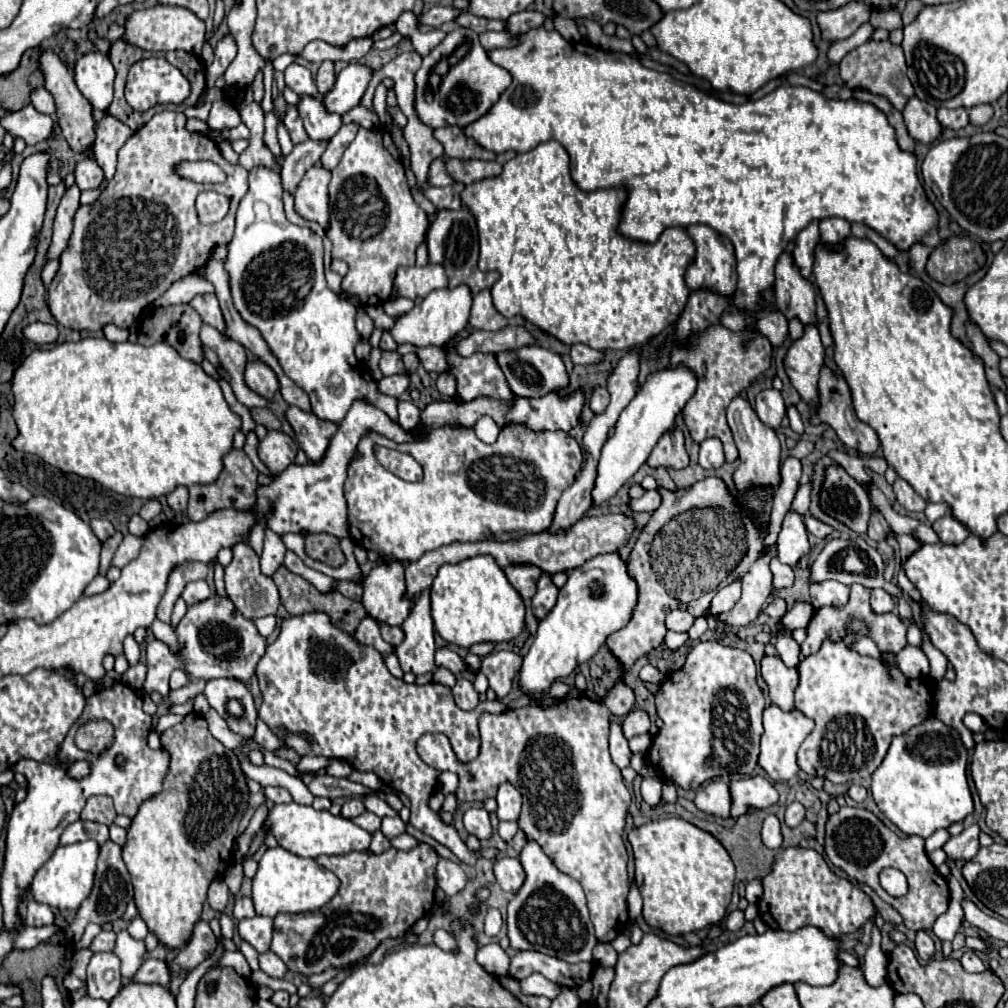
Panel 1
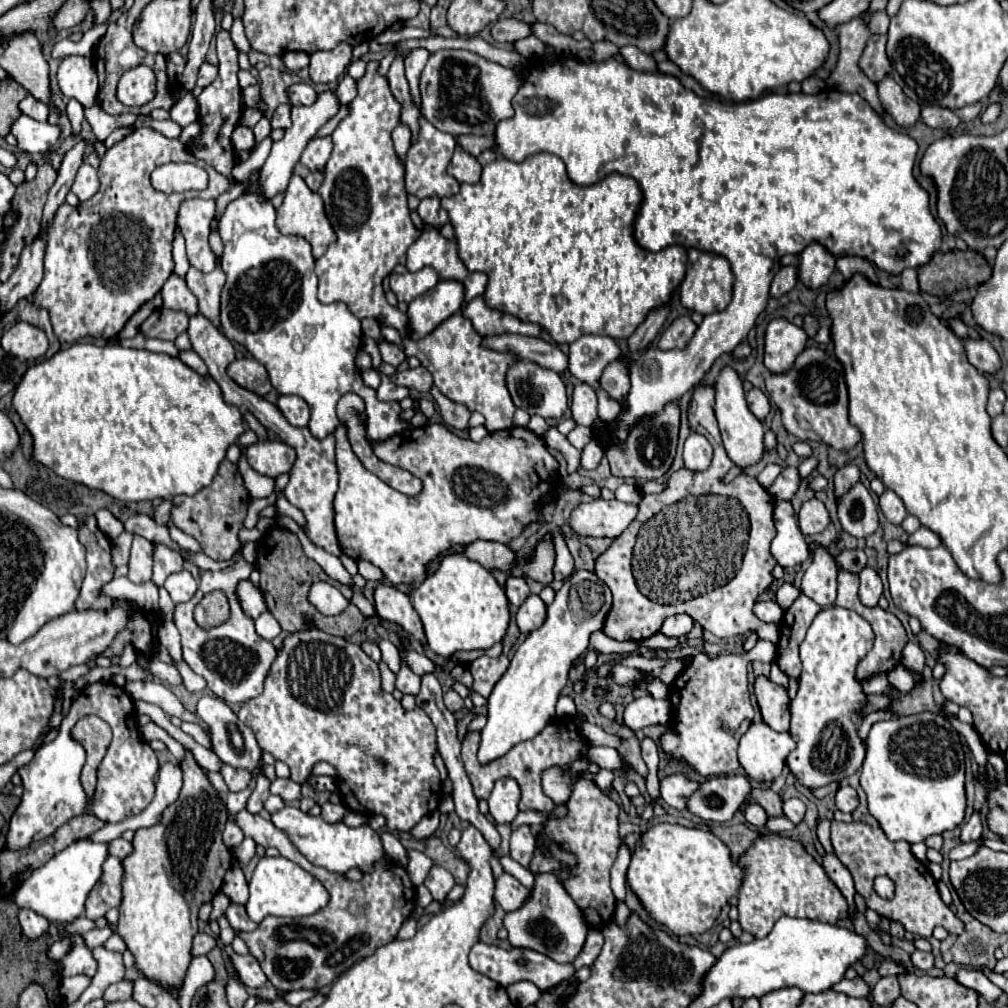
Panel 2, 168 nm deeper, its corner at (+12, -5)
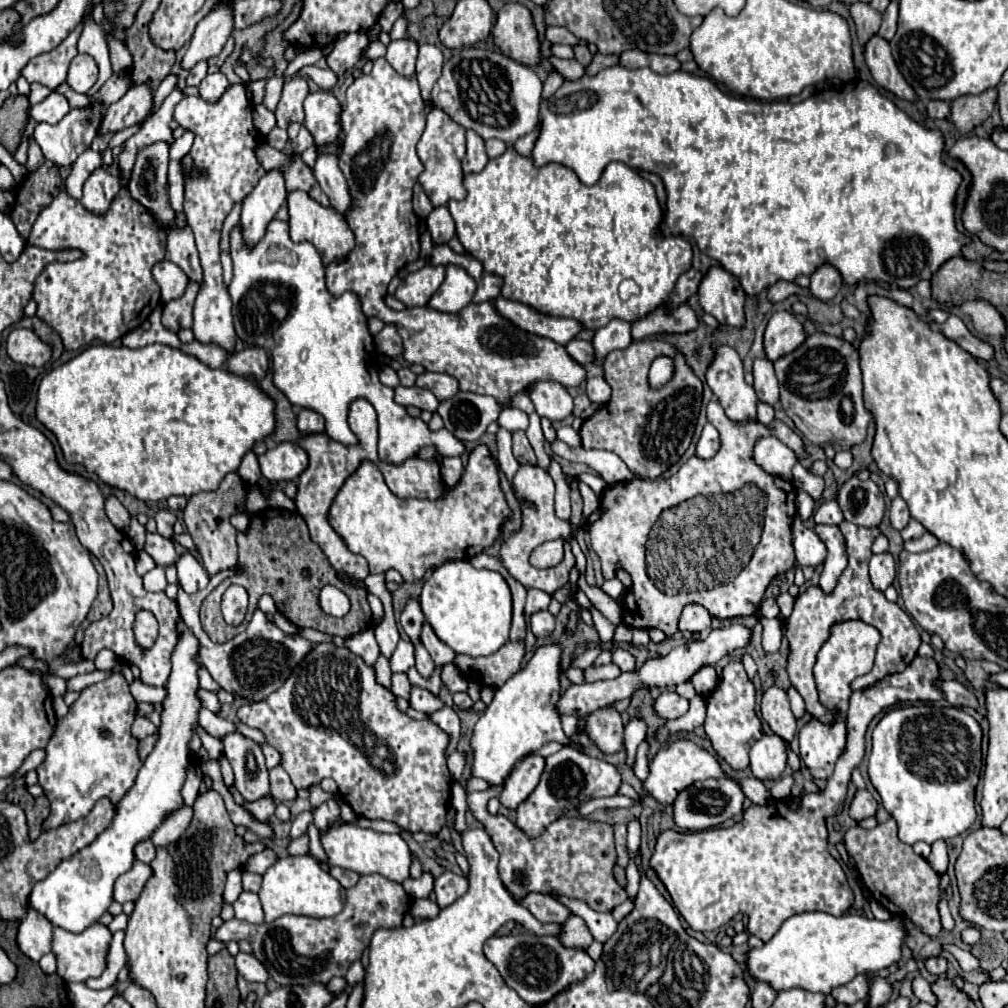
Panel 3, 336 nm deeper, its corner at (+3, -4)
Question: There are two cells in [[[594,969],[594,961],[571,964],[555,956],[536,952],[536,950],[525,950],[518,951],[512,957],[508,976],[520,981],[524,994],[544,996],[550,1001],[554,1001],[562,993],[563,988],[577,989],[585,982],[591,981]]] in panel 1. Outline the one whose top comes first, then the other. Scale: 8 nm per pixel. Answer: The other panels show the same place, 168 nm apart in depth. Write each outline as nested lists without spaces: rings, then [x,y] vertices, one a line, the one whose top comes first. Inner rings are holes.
[[[525,950],[518,951],[512,957],[508,976],[522,981],[523,978],[538,973],[560,987],[577,989],[585,982],[591,981],[594,969],[594,961],[571,964],[536,950]]]
[[[533,973],[528,978],[523,978],[520,981],[520,986],[524,994],[529,994],[531,996],[544,996],[550,1001],[554,1001],[558,998],[558,995],[562,993],[563,987],[555,984],[555,982],[549,982],[547,978],[541,976],[538,973]]]

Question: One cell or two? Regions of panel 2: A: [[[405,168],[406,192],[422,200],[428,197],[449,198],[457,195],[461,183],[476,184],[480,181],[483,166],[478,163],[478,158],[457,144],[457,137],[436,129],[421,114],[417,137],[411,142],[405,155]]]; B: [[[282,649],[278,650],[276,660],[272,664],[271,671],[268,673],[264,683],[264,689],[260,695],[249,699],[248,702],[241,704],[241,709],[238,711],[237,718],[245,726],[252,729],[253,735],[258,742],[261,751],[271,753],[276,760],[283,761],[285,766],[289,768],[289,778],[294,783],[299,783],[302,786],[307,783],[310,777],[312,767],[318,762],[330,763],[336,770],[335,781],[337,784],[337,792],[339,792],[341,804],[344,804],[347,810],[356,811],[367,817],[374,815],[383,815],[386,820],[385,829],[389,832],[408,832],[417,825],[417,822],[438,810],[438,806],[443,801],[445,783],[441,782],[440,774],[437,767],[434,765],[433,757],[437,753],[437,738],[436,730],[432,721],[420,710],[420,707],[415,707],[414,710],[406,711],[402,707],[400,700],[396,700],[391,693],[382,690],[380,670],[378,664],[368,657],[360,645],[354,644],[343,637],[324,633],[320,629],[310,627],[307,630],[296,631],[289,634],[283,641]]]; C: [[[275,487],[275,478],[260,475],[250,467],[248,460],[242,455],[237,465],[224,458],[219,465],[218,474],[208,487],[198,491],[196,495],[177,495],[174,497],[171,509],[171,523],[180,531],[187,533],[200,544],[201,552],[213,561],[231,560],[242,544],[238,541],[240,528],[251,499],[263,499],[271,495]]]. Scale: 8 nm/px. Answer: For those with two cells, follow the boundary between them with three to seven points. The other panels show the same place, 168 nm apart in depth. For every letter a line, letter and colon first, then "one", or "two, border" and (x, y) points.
A: two, border (456, 143), (446, 171), (460, 183)
B: one
C: two, border (237, 465), (243, 480), (243, 486), (251, 498)

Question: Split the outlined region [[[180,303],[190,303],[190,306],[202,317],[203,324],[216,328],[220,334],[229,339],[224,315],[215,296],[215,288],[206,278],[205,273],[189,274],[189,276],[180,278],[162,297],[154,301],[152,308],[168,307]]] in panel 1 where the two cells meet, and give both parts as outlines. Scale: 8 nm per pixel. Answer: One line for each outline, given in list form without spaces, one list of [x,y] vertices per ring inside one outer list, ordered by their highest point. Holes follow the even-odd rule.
[[[205,273],[189,274],[174,282],[162,297],[154,301],[152,308],[186,304],[201,294],[215,294],[212,282],[206,278]]]
[[[215,294],[198,295],[189,303],[200,314],[203,324],[210,325],[211,328],[216,328],[220,334],[223,334],[226,339],[229,339],[226,333],[224,315]]]

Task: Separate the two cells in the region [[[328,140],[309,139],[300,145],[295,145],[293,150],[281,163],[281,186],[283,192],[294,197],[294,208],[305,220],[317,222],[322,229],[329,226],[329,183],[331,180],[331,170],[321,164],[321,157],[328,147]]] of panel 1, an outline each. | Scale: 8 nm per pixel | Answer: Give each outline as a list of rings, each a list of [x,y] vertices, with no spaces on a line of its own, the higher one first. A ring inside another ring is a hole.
[[[309,139],[300,145],[295,145],[293,150],[281,163],[281,186],[283,192],[294,195],[300,180],[311,166],[321,163],[322,154],[328,147],[328,140]]]
[[[321,163],[311,166],[300,180],[294,197],[294,208],[305,220],[317,222],[322,229],[329,226],[329,183],[331,180],[331,170],[325,168]]]

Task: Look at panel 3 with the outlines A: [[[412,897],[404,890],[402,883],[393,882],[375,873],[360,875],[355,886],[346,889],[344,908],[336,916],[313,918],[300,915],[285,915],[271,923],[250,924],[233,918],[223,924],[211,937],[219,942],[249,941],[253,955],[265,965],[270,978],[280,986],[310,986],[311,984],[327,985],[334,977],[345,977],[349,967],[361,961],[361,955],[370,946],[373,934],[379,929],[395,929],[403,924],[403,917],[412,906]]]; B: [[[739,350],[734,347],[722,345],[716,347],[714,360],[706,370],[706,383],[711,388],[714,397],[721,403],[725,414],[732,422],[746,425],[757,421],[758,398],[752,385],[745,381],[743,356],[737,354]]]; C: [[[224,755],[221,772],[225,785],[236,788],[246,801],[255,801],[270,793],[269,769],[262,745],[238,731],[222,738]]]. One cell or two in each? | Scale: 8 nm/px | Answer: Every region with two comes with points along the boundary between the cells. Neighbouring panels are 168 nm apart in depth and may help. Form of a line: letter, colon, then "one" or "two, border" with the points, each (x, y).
A: one
B: one
C: two, border (224, 754), (232, 768), (233, 784), (236, 787)

